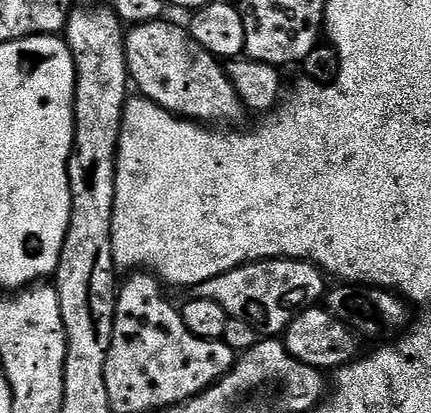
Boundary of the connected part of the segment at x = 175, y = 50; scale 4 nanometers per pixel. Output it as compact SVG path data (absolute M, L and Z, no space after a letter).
M168 20L159 22L147 22L141 26L131 27L124 36L124 51L126 52L126 64L128 65L128 77L131 85L136 86L143 97L158 103L179 118L186 118L189 122L201 124L236 124L246 107L243 100L234 92L234 84L230 84L228 71L222 65L221 59L214 57L198 40L192 38L187 29L180 26L171 26Z

